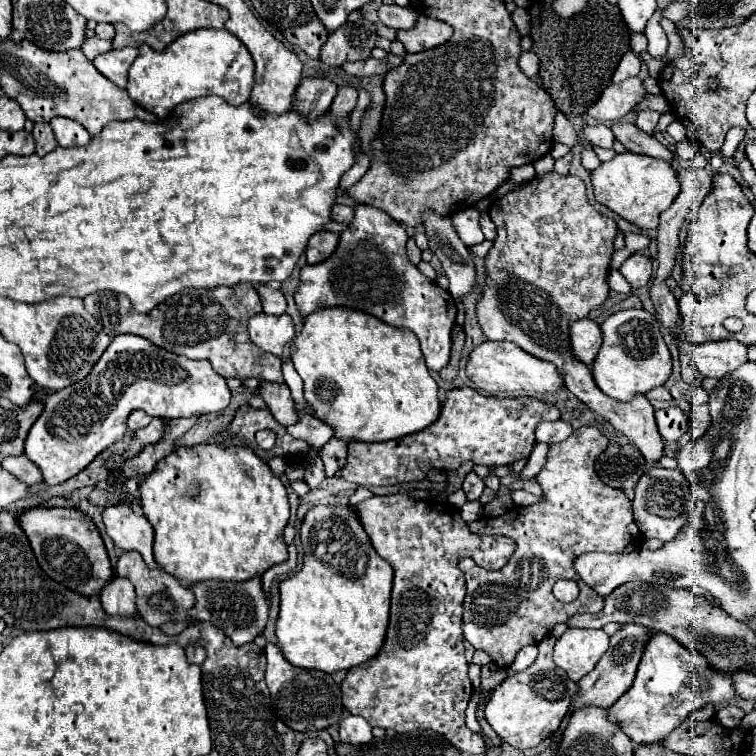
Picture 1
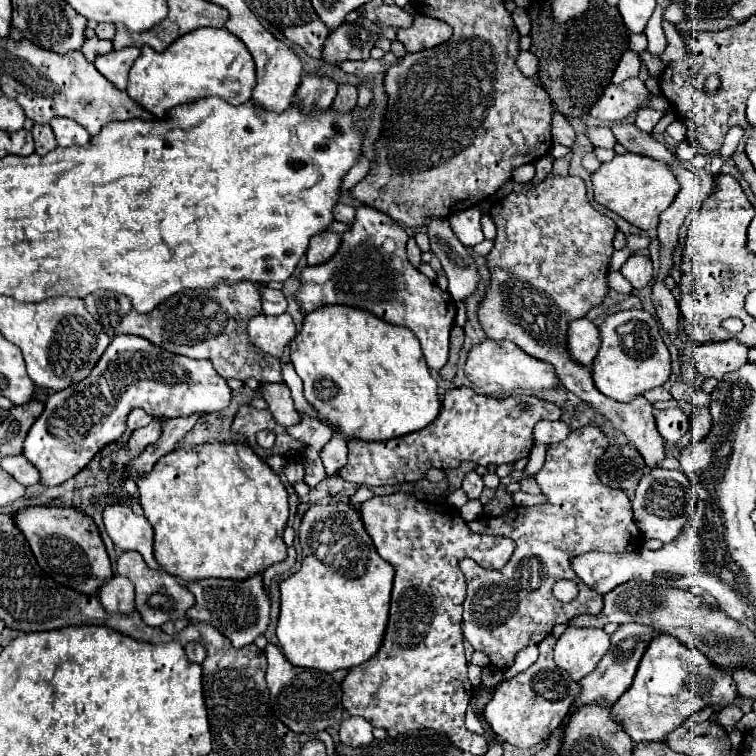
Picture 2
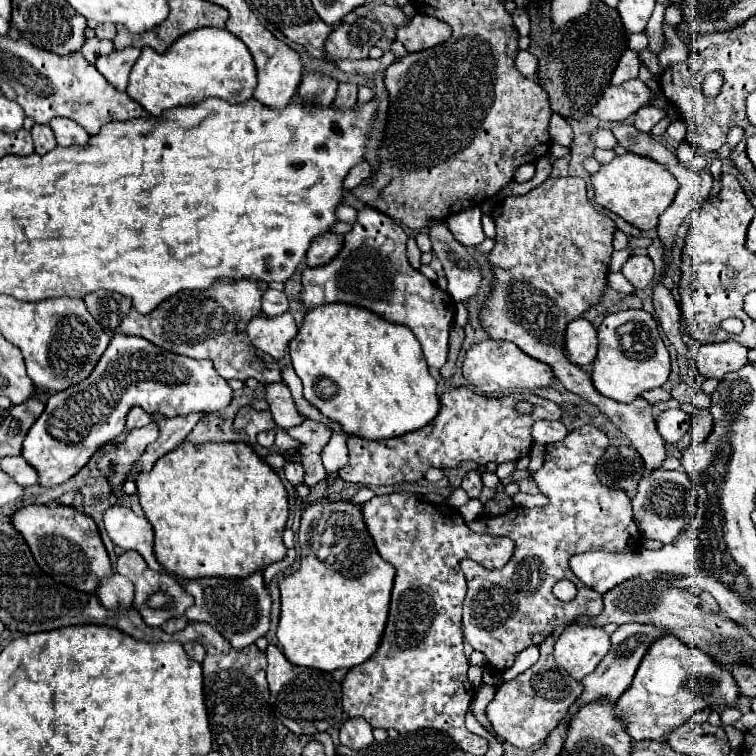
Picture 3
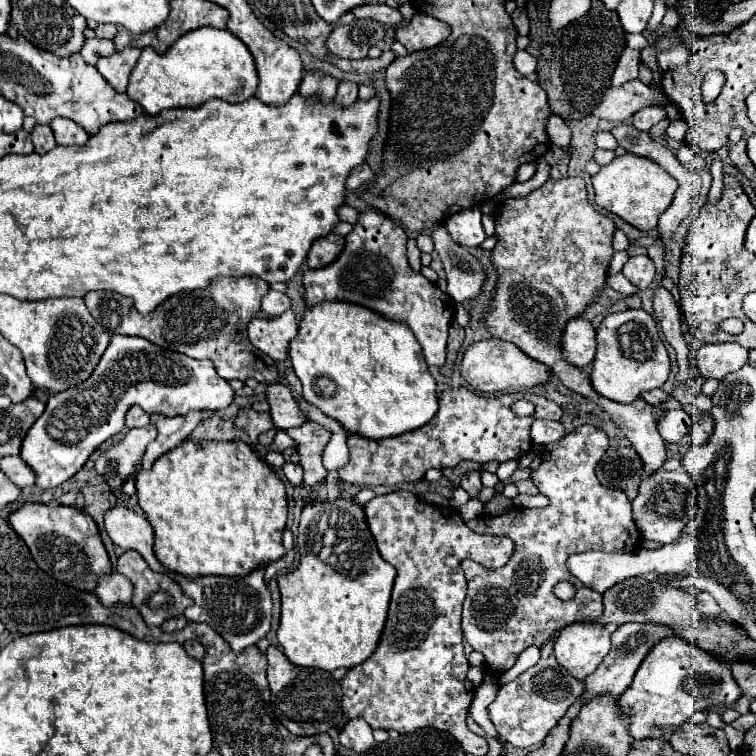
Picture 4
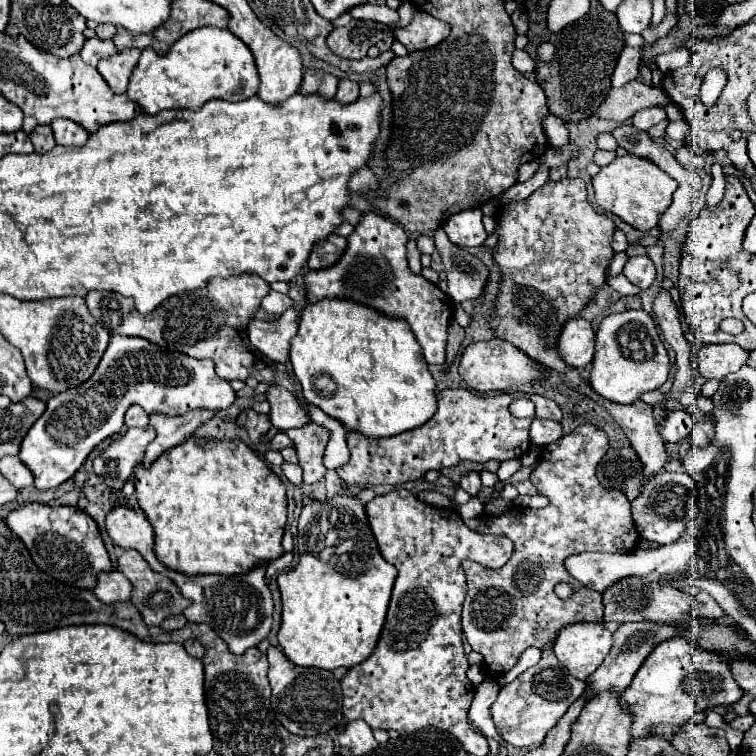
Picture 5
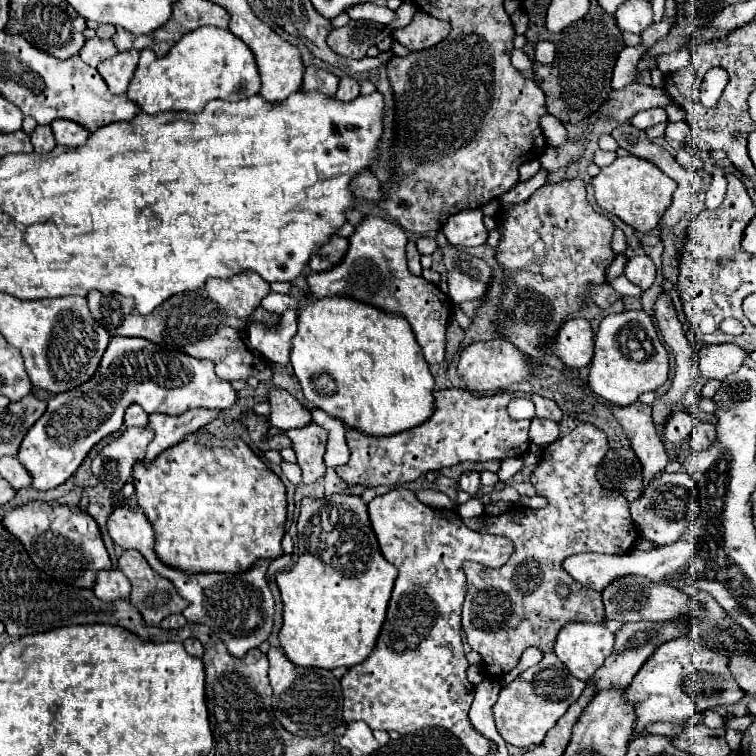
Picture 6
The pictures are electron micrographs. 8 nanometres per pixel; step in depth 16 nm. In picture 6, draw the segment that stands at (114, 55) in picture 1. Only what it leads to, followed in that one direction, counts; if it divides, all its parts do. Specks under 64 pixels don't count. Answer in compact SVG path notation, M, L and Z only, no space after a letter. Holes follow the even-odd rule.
M126 50L126 52L120 52L98 64L98 72L104 78L104 82L108 84L112 94L116 94L116 96L126 94L128 84L134 76L134 70L138 64L138 56L140 56L138 50Z

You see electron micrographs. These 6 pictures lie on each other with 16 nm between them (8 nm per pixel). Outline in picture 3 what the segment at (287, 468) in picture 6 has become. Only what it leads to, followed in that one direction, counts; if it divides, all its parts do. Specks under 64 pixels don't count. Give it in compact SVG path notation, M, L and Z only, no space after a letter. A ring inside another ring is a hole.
M286 462L284 465L284 474L286 474L288 482L294 484L294 486L298 486L298 484L302 484L303 482L304 469L300 463Z

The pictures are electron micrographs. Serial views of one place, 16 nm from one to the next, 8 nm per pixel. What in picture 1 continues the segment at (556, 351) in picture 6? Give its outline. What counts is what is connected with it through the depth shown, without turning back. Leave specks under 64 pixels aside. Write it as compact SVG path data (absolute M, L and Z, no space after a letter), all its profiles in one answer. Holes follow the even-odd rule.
M588 318L570 326L570 350L582 364L592 364L600 348L600 326Z

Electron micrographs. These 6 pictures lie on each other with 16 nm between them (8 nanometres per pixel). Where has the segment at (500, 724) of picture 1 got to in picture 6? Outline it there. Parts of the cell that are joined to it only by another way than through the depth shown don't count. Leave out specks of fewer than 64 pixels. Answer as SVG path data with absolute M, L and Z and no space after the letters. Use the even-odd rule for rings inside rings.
M544 654L540 664L528 668L516 680L502 686L500 696L498 696L496 704L492 706L498 734L508 744L518 746L518 748L538 746L546 738L548 730L554 728L556 720L566 714L568 706L572 702L576 702L576 698L582 694L584 686L586 684L582 680L576 680L576 676L572 676L568 672L568 668L564 668L564 664L560 664L556 654Z

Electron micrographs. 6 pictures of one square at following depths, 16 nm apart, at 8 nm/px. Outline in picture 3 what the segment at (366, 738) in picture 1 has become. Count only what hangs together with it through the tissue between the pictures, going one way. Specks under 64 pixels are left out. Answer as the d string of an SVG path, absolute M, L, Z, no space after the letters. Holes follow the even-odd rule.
M350 718L340 728L340 744L352 750L366 750L374 744L372 726L364 718Z

